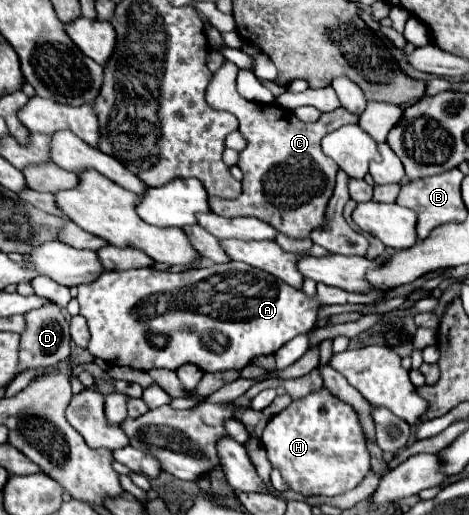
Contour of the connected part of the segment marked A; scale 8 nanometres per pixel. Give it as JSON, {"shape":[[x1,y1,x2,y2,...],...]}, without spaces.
{"shape":[[231,261,225,265,209,265,201,269,187,269,181,273,153,269,101,271,95,281,83,283,77,289,77,301,81,307,79,313,87,319,91,331,91,341,87,347,89,353,93,357,105,359,111,365,127,365,139,371,149,371,153,367,179,369,185,363,193,363,204,372,231,369,241,371,255,357,271,355,295,335,307,333,315,325,319,305,377,301,377,297,347,293,324,283,317,284,317,295,309,299,303,291,297,291,291,285,275,279,273,275,239,261]]}

